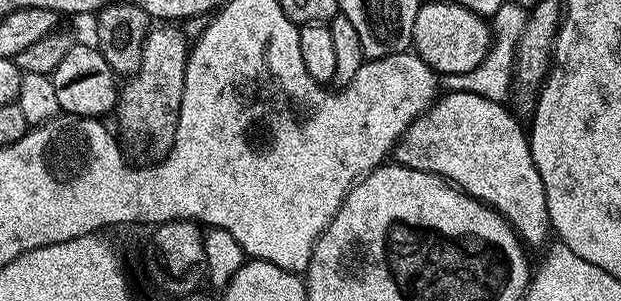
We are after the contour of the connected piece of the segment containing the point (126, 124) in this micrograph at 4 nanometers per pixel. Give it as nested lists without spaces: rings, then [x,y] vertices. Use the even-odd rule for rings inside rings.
[[[156,25],[151,28],[147,37],[145,37],[145,43],[142,45],[142,59],[141,65],[138,66],[137,71],[130,76],[127,80],[128,83],[119,88],[118,91],[118,102],[114,108],[114,116],[116,115],[116,119],[120,122],[120,131],[119,134],[122,136],[124,134],[123,142],[127,144],[129,143],[132,147],[141,147],[144,151],[149,151],[150,154],[156,155],[152,157],[163,157],[167,155],[168,151],[172,148],[172,143],[176,139],[176,130],[178,129],[178,113],[182,109],[182,85],[186,81],[186,65],[188,64],[188,52],[190,50],[190,41],[189,38],[184,34],[183,30],[179,26],[176,25]]]

